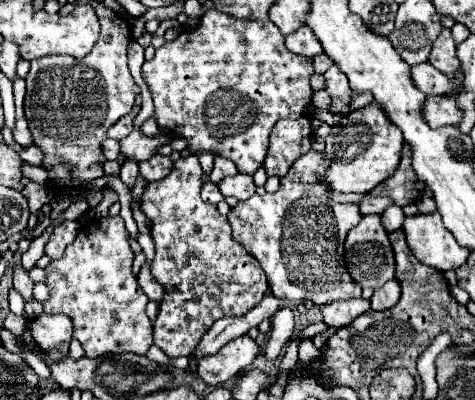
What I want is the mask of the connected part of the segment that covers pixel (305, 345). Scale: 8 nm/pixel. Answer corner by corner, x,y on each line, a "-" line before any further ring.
301,338
301,342
299,342
299,360
309,364
309,362
313,362
317,358
319,358
319,350
315,348
313,340
311,338

